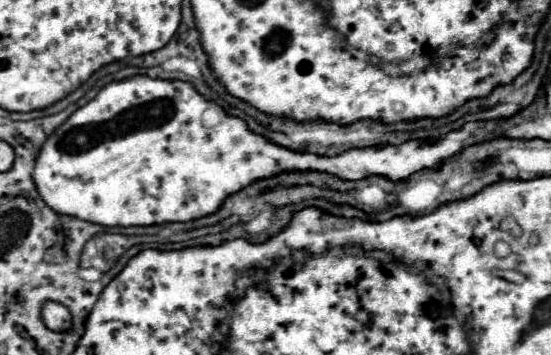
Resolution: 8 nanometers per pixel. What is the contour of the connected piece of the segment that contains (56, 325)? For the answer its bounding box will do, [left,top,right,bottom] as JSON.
[42,301,70,331]

